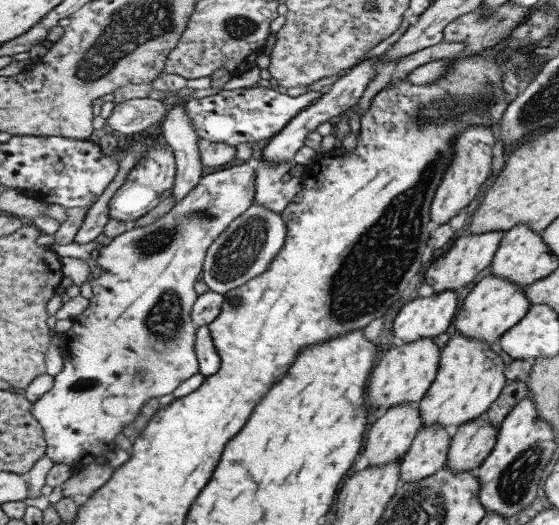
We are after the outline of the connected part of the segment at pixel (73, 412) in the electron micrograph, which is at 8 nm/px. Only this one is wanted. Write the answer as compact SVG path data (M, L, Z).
M252 162L236 164L230 168L208 173L199 179L192 189L184 197L181 197L167 212L154 222L142 227L128 227L122 233L116 234L108 244L102 245L98 250L98 257L95 259L96 265L100 267L100 275L90 281L92 297L88 299L88 307L77 316L71 317L70 328L64 331L60 341L60 354L62 358L62 369L53 376L52 387L35 399L31 404L32 417L42 428L45 441L45 455L55 463L69 465L73 471L84 469L90 463L106 464L105 453L115 448L114 437L121 432L121 429L128 425L138 415L140 407L147 399L158 399L161 395L168 395L176 389L182 381L198 374L197 357L194 353L193 339L197 325L191 320L189 312L196 299L193 284L199 278L201 267L207 247L226 229L226 226L236 219L252 202L254 195L255 168Z

